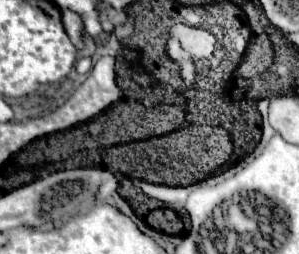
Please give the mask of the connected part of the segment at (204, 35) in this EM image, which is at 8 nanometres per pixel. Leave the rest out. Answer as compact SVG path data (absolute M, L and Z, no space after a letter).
M177 24L171 28L171 34L181 42L183 50L191 54L193 60L203 60L213 54L215 48L215 38L207 30L201 28L191 28L185 24Z

